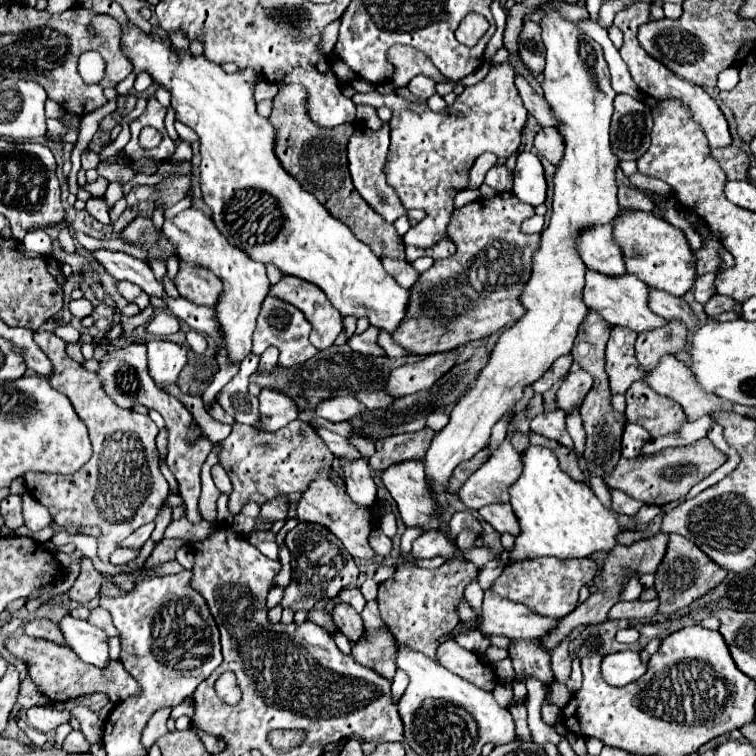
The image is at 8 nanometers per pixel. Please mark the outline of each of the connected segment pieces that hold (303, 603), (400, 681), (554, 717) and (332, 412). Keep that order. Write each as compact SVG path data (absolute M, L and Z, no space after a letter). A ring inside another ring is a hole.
M298 524L286 534L284 544L292 556L292 580L280 600L282 608L290 608L292 612L308 612L318 604L318 600L336 598L344 588L356 584L358 566L354 558L344 552L344 546L326 528L320 528L318 524Z
M398 668L396 676L394 676L394 682L392 682L392 696L394 696L394 700L398 700L402 696L406 686L408 686L408 674Z
M544 704L542 706L542 718L544 718L544 722L548 722L548 724L556 724L558 720L560 720L560 708L556 708L556 706L550 706L550 704Z
M338 396L336 400L322 400L320 408L316 408L316 414L330 422L350 420L364 412L366 412L364 404L360 404L354 396Z

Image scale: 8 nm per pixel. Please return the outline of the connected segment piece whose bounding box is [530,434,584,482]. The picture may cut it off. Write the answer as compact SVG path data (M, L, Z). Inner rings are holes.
M530 434L530 444L534 446L544 446L544 448L550 448L556 456L558 456L558 462L560 462L560 468L576 482L584 482L584 472L580 470L580 464L578 464L578 456L574 454L574 450L568 450L560 444L556 444L554 440L548 440L544 436L536 436L536 434Z

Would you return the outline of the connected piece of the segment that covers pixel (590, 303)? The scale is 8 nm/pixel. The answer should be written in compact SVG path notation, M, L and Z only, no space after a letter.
M588 270L584 286L584 302L588 308L596 308L596 312L600 312L612 326L628 326L638 334L662 328L666 324L662 316L654 314L648 308L648 286L632 274L614 278L614 276L600 276L598 272Z

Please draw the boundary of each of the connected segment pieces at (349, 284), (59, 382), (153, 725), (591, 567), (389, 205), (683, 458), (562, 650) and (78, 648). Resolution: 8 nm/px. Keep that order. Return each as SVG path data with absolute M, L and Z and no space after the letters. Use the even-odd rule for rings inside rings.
M128 20L128 24L122 24L122 40L120 40L120 46L122 46L122 54L132 62L134 66L134 74L140 74L140 72L148 72L152 76L154 82L158 82L162 88L166 88L170 94L172 94L172 108L176 112L176 120L180 120L182 124L190 126L198 138L200 138L200 156L202 156L202 162L200 162L200 188L202 188L202 198L206 202L206 206L212 210L212 220L216 224L216 228L220 230L220 234L230 242L234 244L236 248L244 250L252 260L256 262L262 262L262 264L274 264L276 268L280 268L280 272L284 276L296 276L296 278L302 278L310 284L316 284L318 288L322 288L322 292L328 296L328 300L340 310L342 316L354 316L354 318L368 318L368 322L380 330L386 330L388 334L394 334L400 326L400 322L404 320L404 314L408 310L408 302L410 302L410 290L402 288L396 284L396 280L384 270L382 266L382 260L364 244L360 242L346 224L342 224L340 220L336 220L332 214L328 214L328 210L310 194L306 192L296 178L288 176L288 172L284 172L284 168L280 168L280 162L276 160L276 154L274 154L274 128L270 124L270 120L258 116L256 112L256 104L254 104L254 98L252 98L252 88L254 85L263 80L261 75L258 75L252 68L244 68L244 70L238 70L234 74L226 74L218 64L206 60L204 56L192 56L190 50L182 50L178 52L170 42L166 42L168 36L158 36L158 40L154 40L156 36L154 34L146 34L140 26L136 26L132 20Z
M34 332L34 342L54 364L50 384L72 400L76 414L88 426L94 454L92 460L72 476L28 472L28 476L24 476L26 488L40 504L48 508L58 526L74 526L78 530L84 526L100 526L102 536L98 538L98 556L100 560L108 562L110 554L116 550L116 544L124 540L124 536L130 536L134 528L152 522L170 494L168 482L158 466L158 428L148 414L138 414L134 410L116 406L102 390L104 382L66 354L64 340L52 332Z
M160 708L160 710L156 710L156 712L150 716L150 720L148 720L148 734L142 736L142 742L144 742L146 748L150 748L160 736L164 736L164 734L168 732L166 720L168 720L170 712L172 712L172 708Z
M532 558L508 564L502 576L494 582L492 590L508 600L526 604L540 616L564 618L568 616L568 612L576 608L580 588L586 584L586 580L592 580L594 576L596 576L596 562L590 558L564 560L564 562L556 558Z
M358 124L354 134L350 136L348 140L348 170L350 170L350 176L352 176L352 182L354 182L354 188L358 190L358 194L380 214L384 216L386 222L394 222L398 216L404 216L406 210L404 206L400 204L394 188L390 188L386 184L386 176L382 172L384 168L384 160L388 156L388 146L390 146L390 136L388 136L388 124L384 124L380 130L370 130L368 126L364 124Z
M702 438L690 446L666 448L664 452L660 452L660 456L632 458L632 460L620 458L616 468L604 478L604 482L646 504L668 504L672 500L684 498L694 484L698 484L700 480L710 476L726 460L728 460L728 456L724 452L714 448L708 438Z
M578 626L578 628L574 628L564 640L562 640L562 644L558 644L556 646L556 650L552 650L551 653L551 668L554 670L554 676L556 676L556 682L562 682L562 684L566 684L566 680L568 680L568 676L571 673L571 662L572 659L569 656L568 652L568 644L584 630L586 626Z
M64 616L60 620L60 628L74 652L96 668L106 668L108 658L108 636L100 628L88 624L86 620L76 620L72 616Z

